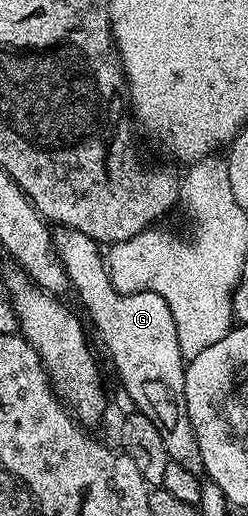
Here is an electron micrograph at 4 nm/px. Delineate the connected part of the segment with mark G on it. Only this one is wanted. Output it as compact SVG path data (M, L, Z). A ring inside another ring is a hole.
M57 226L52 233L54 239L54 252L57 254L58 258L61 259L62 266L65 268L65 273L69 275L69 281L73 292L78 293L78 297L84 308L87 309L88 315L91 321L96 325L96 329L99 335L104 339L106 343L106 347L110 353L110 357L112 359L112 363L114 365L114 369L127 393L130 397L131 401L134 403L133 408L140 412L148 419L154 423L158 432L160 432L160 436L162 437L162 441L164 443L164 448L167 451L167 455L169 460L172 460L178 464L180 467L187 468L188 471L192 472L192 474L196 474L198 476L203 476L205 474L205 469L203 467L203 460L200 454L200 445L196 443L196 431L193 430L192 419L189 418L188 412L188 403L185 398L185 388L184 388L184 379L186 378L186 361L180 351L179 340L176 336L176 325L175 319L172 318L172 311L168 308L168 303L165 302L163 298L160 297L156 292L134 292L134 293L118 293L114 290L114 284L110 281L109 269L106 267L105 256L100 253L102 251L99 242L91 239L90 236L84 235L83 232L76 231L72 228L66 228L64 226Z

